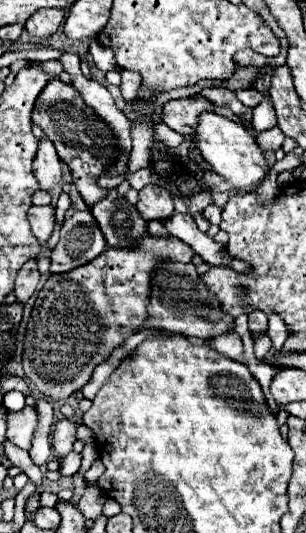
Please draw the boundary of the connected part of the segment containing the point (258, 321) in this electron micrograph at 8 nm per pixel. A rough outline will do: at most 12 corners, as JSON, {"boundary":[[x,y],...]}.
{"boundary":[[262,312],[248,314],[250,334],[268,328],[268,316]]}

